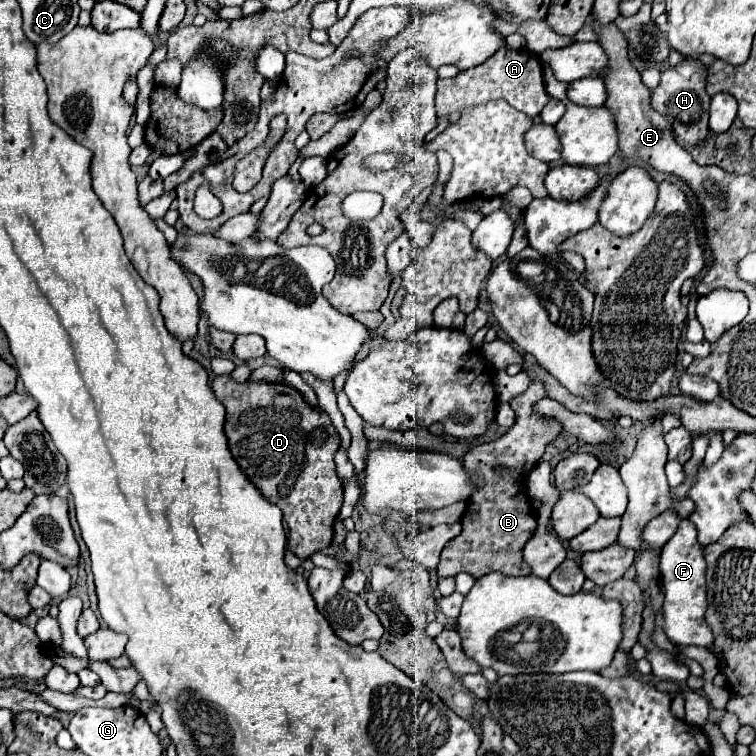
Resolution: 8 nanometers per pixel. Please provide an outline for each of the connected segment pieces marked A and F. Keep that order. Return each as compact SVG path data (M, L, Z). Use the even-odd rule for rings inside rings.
M507 43L489 57L483 65L477 65L467 71L459 71L453 79L439 79L437 81L437 95L435 107L437 113L445 115L455 109L465 109L473 103L483 103L489 99L503 99L511 103L515 109L521 109L527 117L537 117L541 109L549 101L549 93L545 91L543 77L541 77L541 61L529 49L513 49Z
M683 519L679 523L677 533L667 541L661 551L661 585L665 593L663 603L663 631L675 645L697 645L711 647L713 631L705 625L707 611L707 585L705 585L705 569L707 563L703 559L703 547L697 543L697 531L693 523Z

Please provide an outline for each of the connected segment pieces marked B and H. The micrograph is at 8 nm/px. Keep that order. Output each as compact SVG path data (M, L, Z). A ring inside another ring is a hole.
M533 379L525 393L511 399L515 425L501 439L477 445L463 455L463 465L477 483L477 493L467 503L467 511L461 519L461 535L451 539L441 551L441 563L437 567L439 577L455 577L461 571L475 579L491 571L501 571L505 575L531 575L531 567L523 559L523 547L535 535L537 515L525 491L525 479L543 457L545 447L561 431L559 423L547 423L547 419L533 411L533 405L543 397L547 397L543 381ZM497 467L509 473L499 475Z
M683 59L679 65L663 71L659 85L651 91L651 107L661 113L671 123L675 135L691 147L709 137L709 101L711 97L705 91L705 65L691 59Z

